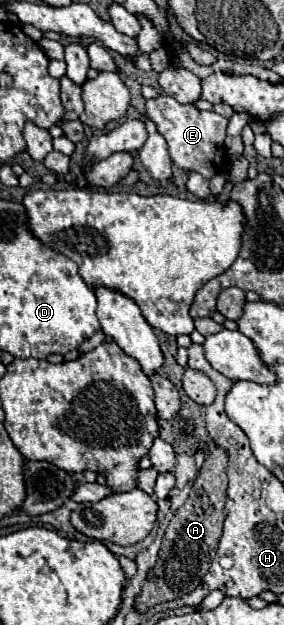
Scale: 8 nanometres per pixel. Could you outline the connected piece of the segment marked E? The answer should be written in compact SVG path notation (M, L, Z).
M159 95L155 99L149 99L145 103L145 113L151 117L151 121L155 121L155 127L165 137L169 145L169 155L179 169L201 173L207 179L211 179L215 173L225 171L223 165L227 161L223 145L227 129L225 117L217 115L215 111L199 111L193 105L183 105L169 95Z

